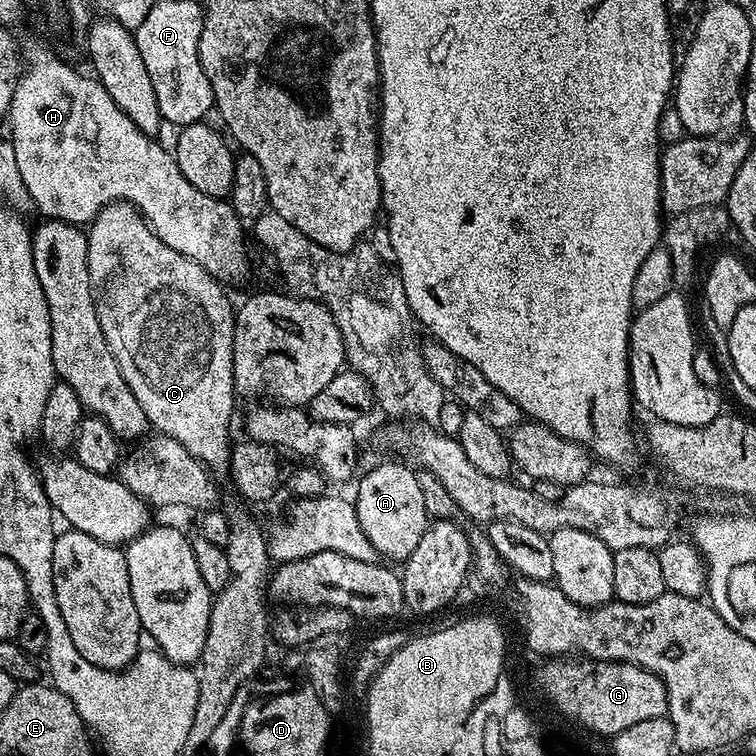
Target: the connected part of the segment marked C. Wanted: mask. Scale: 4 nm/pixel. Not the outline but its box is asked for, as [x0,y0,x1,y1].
[86,204,236,472]

